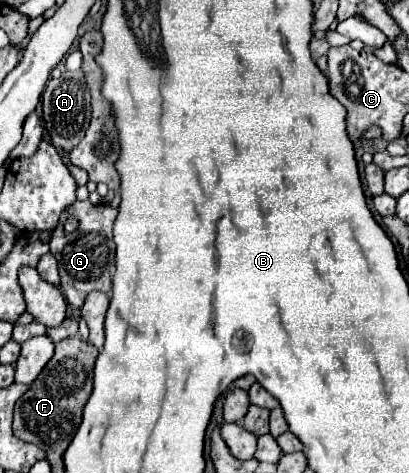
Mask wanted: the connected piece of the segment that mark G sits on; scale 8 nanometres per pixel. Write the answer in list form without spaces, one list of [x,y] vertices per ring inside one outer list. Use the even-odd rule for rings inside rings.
[[[75,200],[63,212],[63,216],[81,218],[81,226],[73,234],[65,234],[63,220],[61,220],[51,236],[49,246],[51,246],[51,254],[59,262],[61,290],[65,292],[67,302],[73,308],[81,308],[91,290],[99,290],[99,292],[111,290],[111,266],[115,262],[115,244],[113,244],[111,230],[113,230],[113,222],[117,218],[117,210],[107,206],[107,204],[93,206],[89,200],[83,200],[83,202]]]

